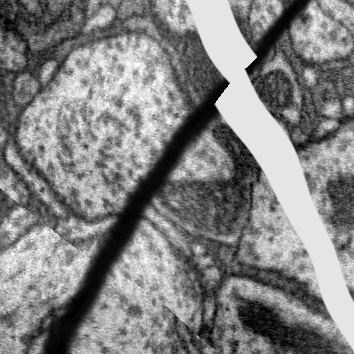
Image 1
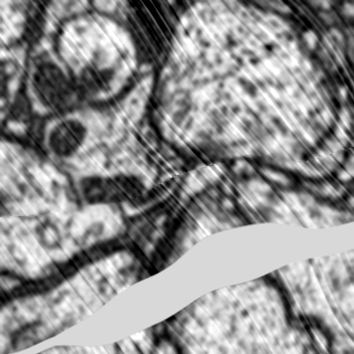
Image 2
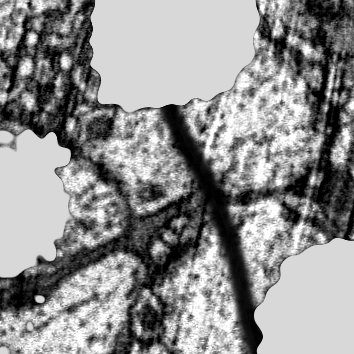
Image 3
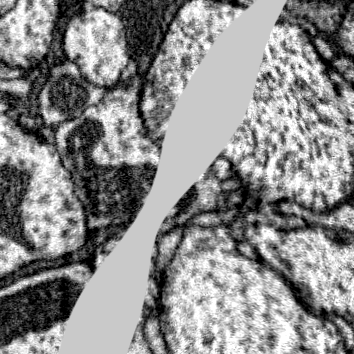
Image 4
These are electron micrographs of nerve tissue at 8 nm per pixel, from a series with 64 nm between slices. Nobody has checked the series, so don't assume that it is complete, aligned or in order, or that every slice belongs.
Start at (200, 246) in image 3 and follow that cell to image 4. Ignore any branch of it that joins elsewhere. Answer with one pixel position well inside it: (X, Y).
(236, 337)

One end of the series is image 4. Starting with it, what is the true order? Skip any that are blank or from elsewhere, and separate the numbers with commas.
4, 1, 2, 3

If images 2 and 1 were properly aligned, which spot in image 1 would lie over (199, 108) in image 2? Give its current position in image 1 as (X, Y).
(136, 163)

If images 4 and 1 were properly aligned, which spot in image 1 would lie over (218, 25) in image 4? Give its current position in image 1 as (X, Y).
(121, 60)

